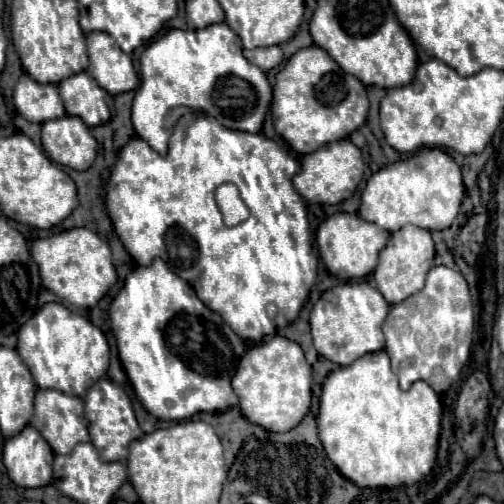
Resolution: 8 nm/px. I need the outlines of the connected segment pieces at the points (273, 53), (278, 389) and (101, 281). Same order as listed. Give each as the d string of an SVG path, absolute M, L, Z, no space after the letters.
M272 45L272 47L262 47L262 49L252 49L252 51L244 51L244 57L258 65L262 71L268 71L272 67L276 67L280 61L282 61L282 49L278 45Z
M271 337L255 344L242 355L236 375L232 377L234 391L240 399L244 417L268 431L290 431L310 409L312 399L312 367L298 343L286 337Z
M70 229L36 239L32 243L32 257L40 267L42 285L76 307L92 309L118 279L108 243L90 229Z

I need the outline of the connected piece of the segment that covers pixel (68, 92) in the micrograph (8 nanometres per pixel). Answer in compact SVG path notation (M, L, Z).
M82 71L58 83L66 113L80 117L86 125L96 127L110 119L114 97L106 93L90 73Z

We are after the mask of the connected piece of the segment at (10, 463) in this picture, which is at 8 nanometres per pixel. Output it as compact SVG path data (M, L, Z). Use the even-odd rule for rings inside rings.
M30 425L10 437L2 449L2 463L18 487L48 485L52 481L52 461L54 453L50 445Z

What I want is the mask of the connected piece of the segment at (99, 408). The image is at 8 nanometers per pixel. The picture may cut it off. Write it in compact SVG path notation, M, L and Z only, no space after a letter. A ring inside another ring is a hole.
M102 377L102 381L96 381L88 389L84 403L86 403L84 419L86 419L88 431L90 431L90 441L96 447L100 459L102 461L126 461L130 441L140 439L144 433L136 421L132 403L130 403L128 395L124 393L124 389L118 383L114 383L112 379Z

